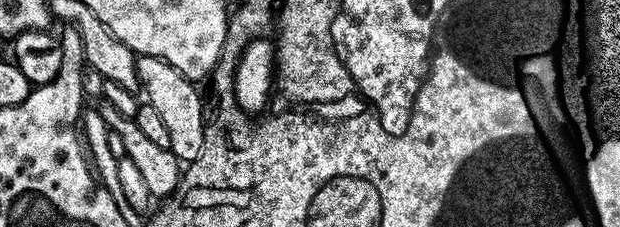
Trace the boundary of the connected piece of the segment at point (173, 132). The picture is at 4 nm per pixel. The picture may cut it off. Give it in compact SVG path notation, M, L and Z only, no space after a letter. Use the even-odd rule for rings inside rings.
M151 55L138 56L138 82L141 90L146 90L145 98L152 105L152 109L160 113L160 118L168 129L170 152L183 164L193 163L204 149L204 133L208 122L207 116L202 116L202 99L194 88L197 86L184 73L180 73L163 59Z

